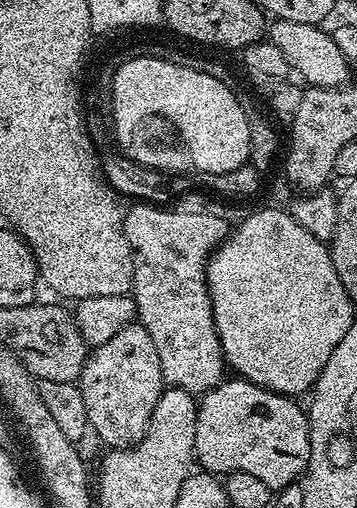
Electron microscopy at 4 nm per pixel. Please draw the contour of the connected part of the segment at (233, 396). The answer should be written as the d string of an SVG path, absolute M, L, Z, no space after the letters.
M222 379L216 388L200 397L193 447L196 463L214 474L246 472L274 490L300 481L311 458L306 409L280 392L260 388L249 380L232 379Z

